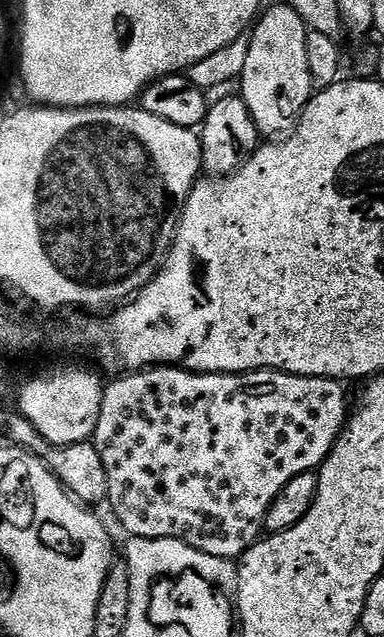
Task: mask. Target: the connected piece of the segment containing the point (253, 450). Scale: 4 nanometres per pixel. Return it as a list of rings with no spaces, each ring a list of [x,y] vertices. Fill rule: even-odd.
[[[157,366],[115,376],[103,388],[101,416],[97,420],[94,443],[105,464],[105,476],[109,479],[107,502],[115,518],[133,538],[176,538],[209,556],[228,560],[243,557],[250,546],[260,541],[265,530],[267,513],[277,496],[293,480],[302,474],[318,471],[329,456],[333,444],[343,431],[349,417],[347,390],[337,378],[306,378],[287,374],[284,370],[253,370],[250,374],[194,374],[178,366]]]

